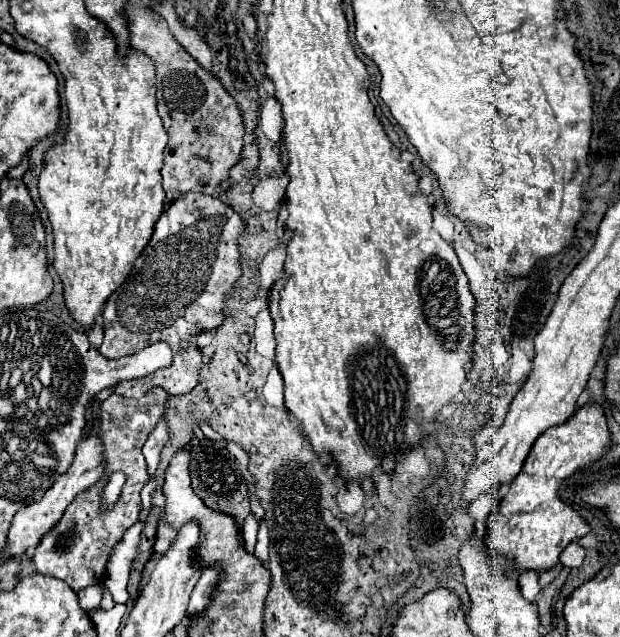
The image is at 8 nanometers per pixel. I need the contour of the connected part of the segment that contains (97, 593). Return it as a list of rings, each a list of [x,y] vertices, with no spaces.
[[[85,587],[85,589],[81,589],[81,591],[77,593],[79,605],[81,605],[85,611],[91,611],[93,607],[99,607],[101,595],[103,595],[103,587]]]

